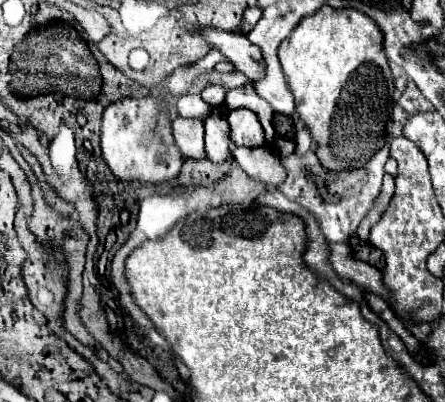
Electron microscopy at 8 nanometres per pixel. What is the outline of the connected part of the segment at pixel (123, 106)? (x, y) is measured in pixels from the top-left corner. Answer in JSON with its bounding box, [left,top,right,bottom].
[102,94,182,184]

